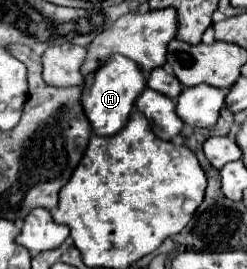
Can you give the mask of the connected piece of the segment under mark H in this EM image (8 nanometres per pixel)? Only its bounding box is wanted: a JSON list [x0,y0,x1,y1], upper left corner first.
[82,55,146,135]

